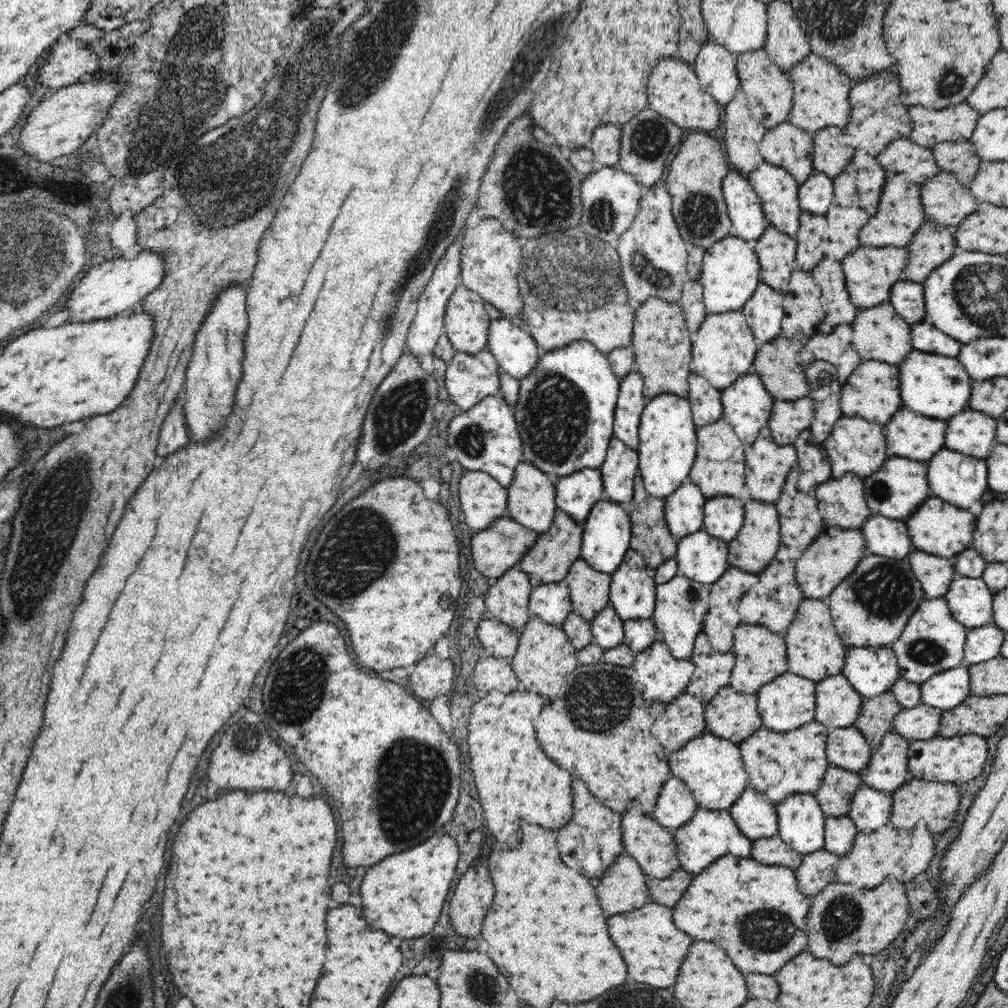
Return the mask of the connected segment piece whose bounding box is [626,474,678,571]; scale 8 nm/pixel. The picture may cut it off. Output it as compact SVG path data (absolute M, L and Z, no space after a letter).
M639 474L635 476L634 498L626 507L632 521L630 549L644 555L645 563L651 571L656 570L666 560L674 559L678 539L669 531L665 517L665 501L649 494Z

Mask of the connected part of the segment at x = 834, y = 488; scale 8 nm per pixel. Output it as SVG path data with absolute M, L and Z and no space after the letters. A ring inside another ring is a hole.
M846 473L839 479L830 479L816 488L817 509L826 526L843 529L861 529L874 512L868 506L863 477Z

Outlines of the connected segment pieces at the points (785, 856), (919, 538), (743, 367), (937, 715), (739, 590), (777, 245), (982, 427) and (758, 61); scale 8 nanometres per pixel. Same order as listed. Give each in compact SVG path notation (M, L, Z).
M779 834L767 839L753 840L751 857L760 864L787 866L793 870L800 866L803 859L803 855L786 844Z
M931 496L924 501L924 504L920 505L919 510L910 517L908 522L905 522L905 525L908 536L912 538L914 550L950 559L964 552L964 549L970 548L977 525L977 517L967 509L958 508L941 498Z
M742 311L708 313L700 328L691 335L693 357L689 364L690 370L703 376L714 388L723 391L741 376L754 371L753 362L760 343L753 335Z
M926 704L902 709L893 720L893 730L909 741L930 740L939 734L943 711Z
M729 566L726 572L710 586L709 611L704 615L704 633L717 652L726 654L733 651L734 630L742 624L738 612L738 603L743 594L758 584L758 575L743 571L741 568Z
M770 225L756 241L755 251L760 263L761 283L778 293L786 293L796 268L797 240Z
M964 410L946 428L945 448L985 459L996 442L997 419L983 412Z
M765 49L739 53L736 59L741 95L747 99L754 119L767 129L786 122L794 102L792 79L767 55Z

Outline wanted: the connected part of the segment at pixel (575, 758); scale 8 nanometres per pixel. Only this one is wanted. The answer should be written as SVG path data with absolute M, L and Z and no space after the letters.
M604 661L593 665L579 664L565 678L554 704L546 706L536 720L536 736L542 750L564 770L584 780L604 806L622 814L626 811L642 812L654 818L651 809L657 804L662 785L670 778L671 770L668 750L662 748L650 734L654 724L654 704L644 700L638 677L632 667L621 667Z

